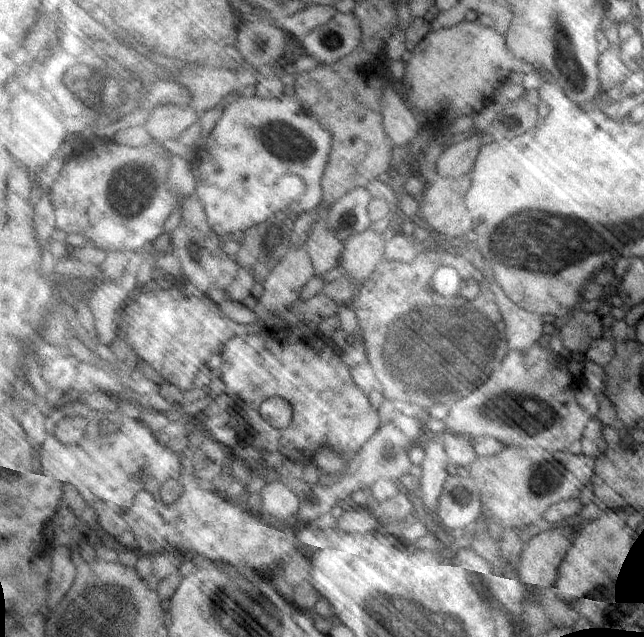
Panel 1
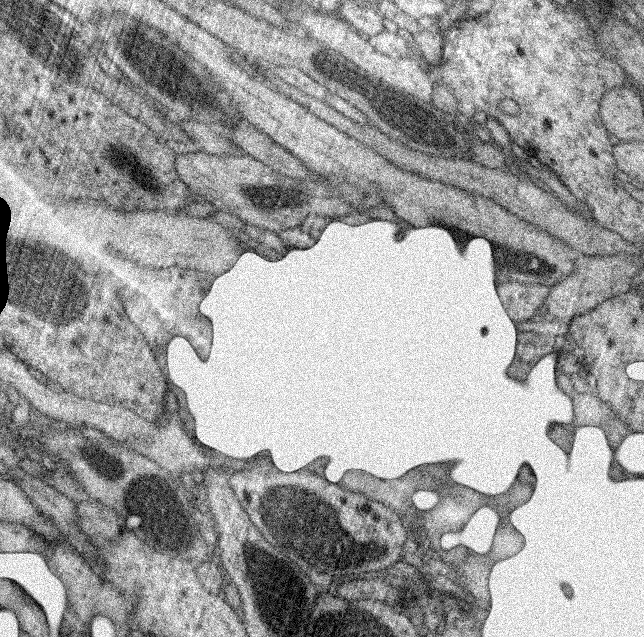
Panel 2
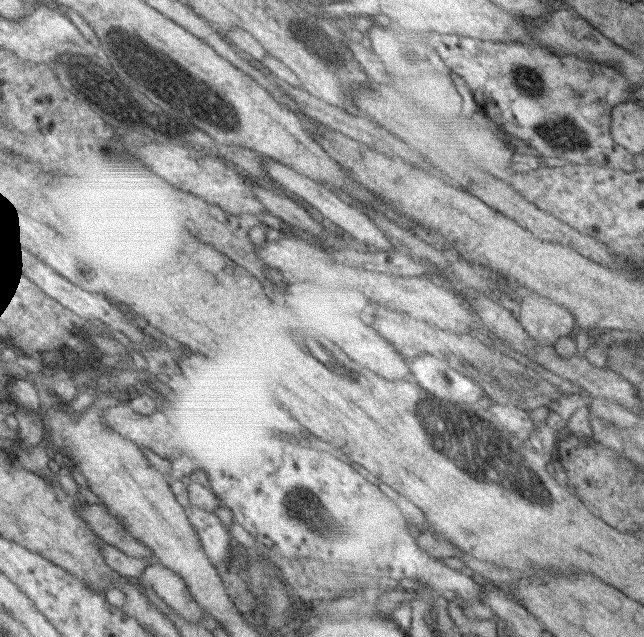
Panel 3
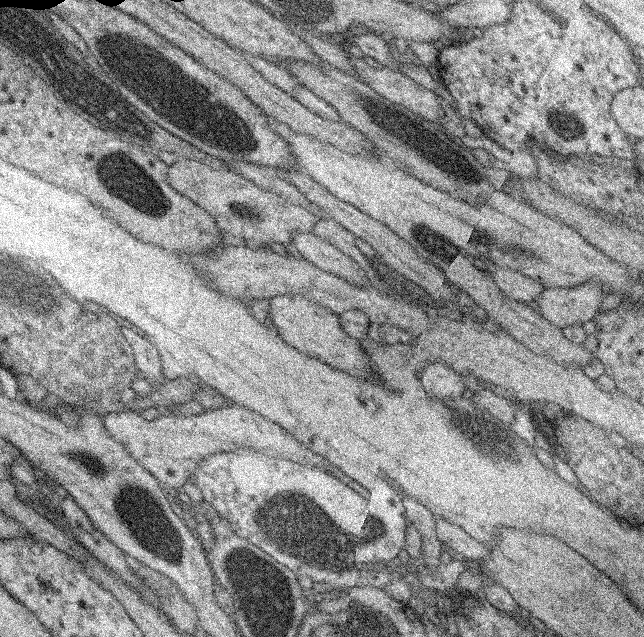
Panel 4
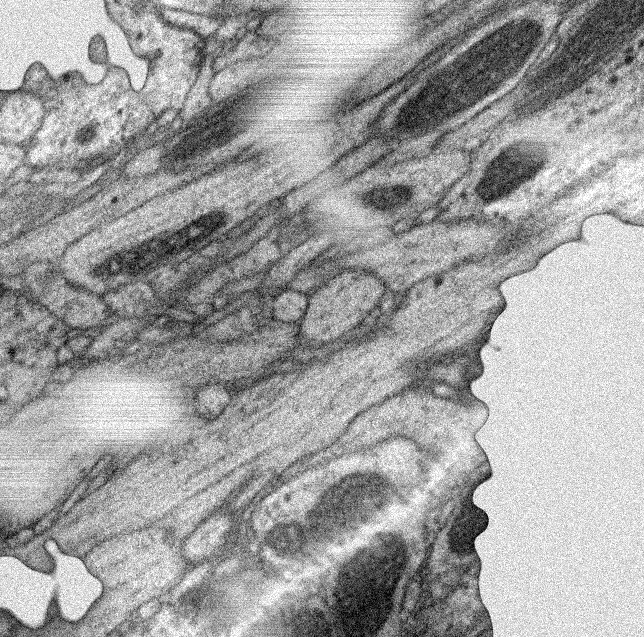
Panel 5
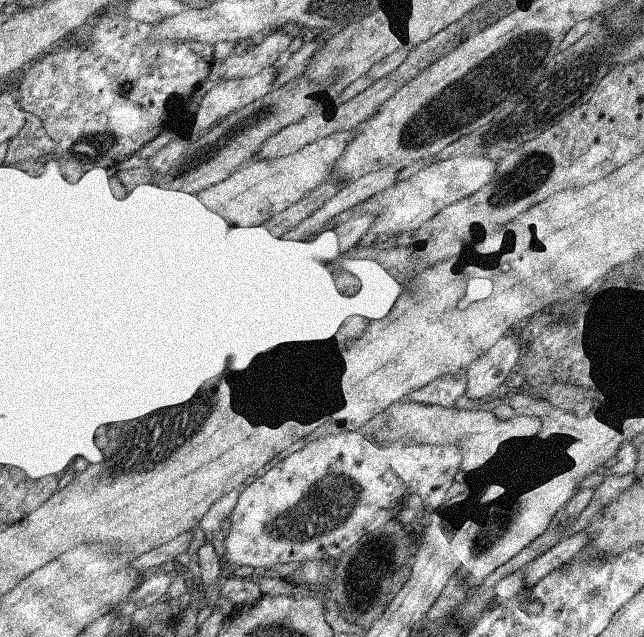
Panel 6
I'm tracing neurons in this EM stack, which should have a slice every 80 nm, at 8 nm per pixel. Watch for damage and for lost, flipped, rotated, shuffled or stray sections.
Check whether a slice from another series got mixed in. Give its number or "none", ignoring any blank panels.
1

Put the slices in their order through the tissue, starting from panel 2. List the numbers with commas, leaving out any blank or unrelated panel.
2, 5, 4, 6, 3

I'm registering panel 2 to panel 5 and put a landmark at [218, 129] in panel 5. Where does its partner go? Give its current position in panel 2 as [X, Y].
[423, 127]

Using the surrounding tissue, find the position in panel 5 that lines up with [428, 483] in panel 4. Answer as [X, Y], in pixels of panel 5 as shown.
[226, 490]

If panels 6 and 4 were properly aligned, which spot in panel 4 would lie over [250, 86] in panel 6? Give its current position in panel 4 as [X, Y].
[398, 88]

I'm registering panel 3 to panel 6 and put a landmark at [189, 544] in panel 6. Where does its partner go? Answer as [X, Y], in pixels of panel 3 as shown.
[445, 554]

